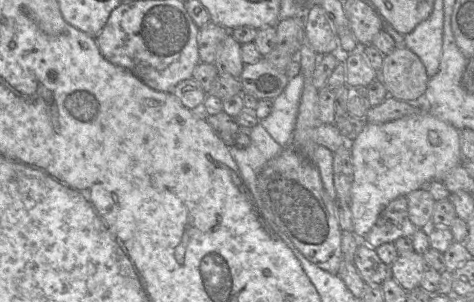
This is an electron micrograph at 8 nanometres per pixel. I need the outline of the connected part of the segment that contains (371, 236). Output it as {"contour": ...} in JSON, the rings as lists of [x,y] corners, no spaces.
{"contour":[[[400,196],[380,212],[371,230],[359,239],[360,243],[377,248],[384,243],[394,243],[403,236],[412,237],[418,229],[409,218],[406,196]]]}

